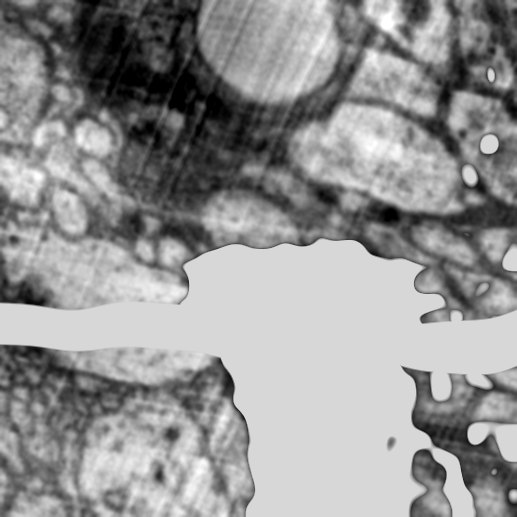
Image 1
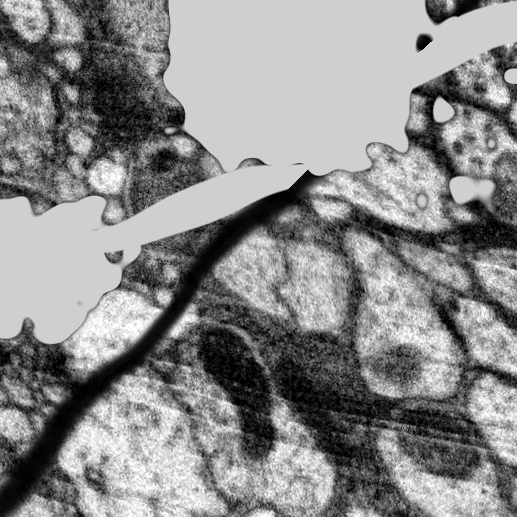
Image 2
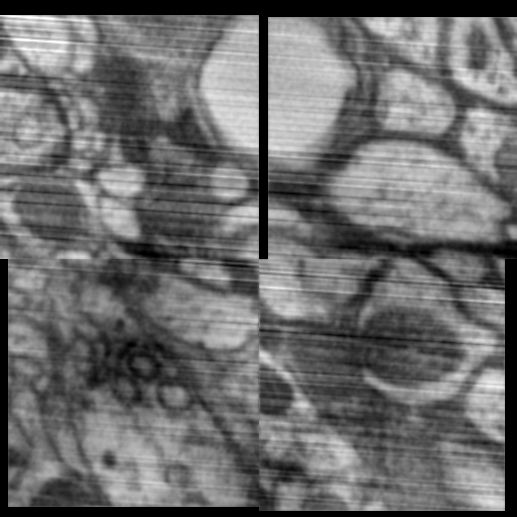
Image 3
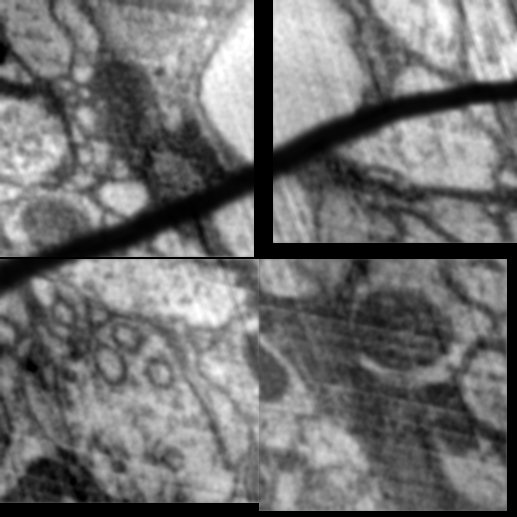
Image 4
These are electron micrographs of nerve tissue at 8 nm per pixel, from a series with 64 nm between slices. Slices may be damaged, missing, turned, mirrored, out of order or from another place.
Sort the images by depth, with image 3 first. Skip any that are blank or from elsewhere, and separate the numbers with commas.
3, 4, 1, 2

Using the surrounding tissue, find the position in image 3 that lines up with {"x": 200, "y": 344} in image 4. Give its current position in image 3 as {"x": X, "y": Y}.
{"x": 215, "y": 365}

